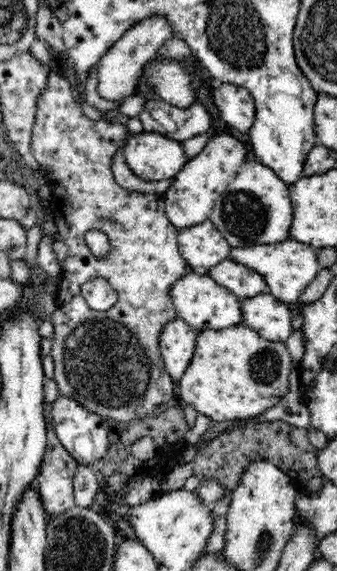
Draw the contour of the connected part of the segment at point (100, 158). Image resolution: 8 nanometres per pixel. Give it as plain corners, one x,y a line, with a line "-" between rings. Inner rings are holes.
50,70
49,78
45,91
41,92
41,97
37,98
37,116
34,121
33,133
31,136
31,152
34,155
40,168
45,174
45,178
49,186
53,190
52,197
49,201
50,213
53,215
55,224
58,227
56,238
62,240
64,244
68,245
67,257
62,264
61,281
59,282
59,288
55,294
55,309
51,314
51,321
54,326
54,337
51,346
51,355
53,363
55,364
55,371
53,379
58,385
59,395
70,396
70,399
78,400
78,403
82,404
82,407
86,407
88,411
92,411
98,414
100,417
110,417
114,421
130,422
138,419
146,419
149,414
160,412
165,407
177,402
176,387
177,382
171,378
167,373
164,361
160,354
160,345
158,344
158,334
162,330
162,326
166,322
172,322
176,320
177,312
174,306
174,301
171,300
170,286
178,280
193,272
193,268
186,262
185,258
182,258
177,245
177,236
179,229
176,228
167,217
165,213
164,194
140,194
140,192
129,192
128,189
124,189
116,183
114,175
110,165
112,164
112,157
116,154
119,148
123,148
128,140
128,127
122,123
112,123
105,121
91,120
88,115
85,114
80,103
76,101
74,90
71,88
70,83
65,79
63,74
58,74
54,70
-
89,230
100,230
108,236
110,239
110,252
106,254
106,258
96,258
87,247
84,233
-
94,278
105,278
114,290
117,292
117,301
112,308
105,310
104,312
95,312
87,305
87,302
80,293
82,284

